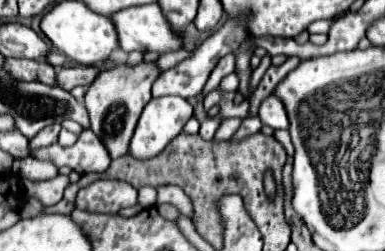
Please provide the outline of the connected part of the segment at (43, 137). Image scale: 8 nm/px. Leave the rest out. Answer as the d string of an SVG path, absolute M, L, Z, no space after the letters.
M58 123L42 129L34 139L30 139L30 153L36 151L36 149L40 149L40 147L48 147L48 145L56 143L58 133L60 133L60 125L58 125Z

